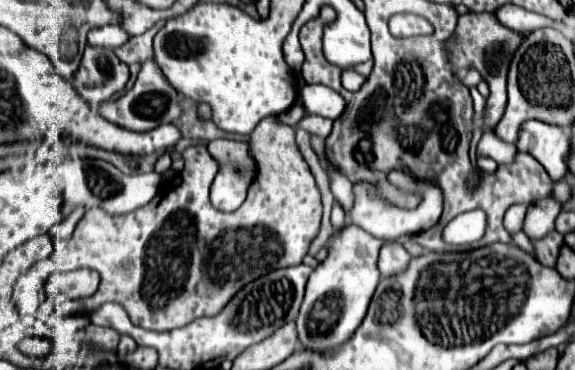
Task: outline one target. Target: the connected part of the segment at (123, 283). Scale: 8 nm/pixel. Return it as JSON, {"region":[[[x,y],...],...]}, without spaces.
{"region":[[[278,117],[262,119],[252,131],[250,153],[254,153],[254,159],[258,161],[258,181],[250,185],[246,201],[234,213],[218,211],[210,203],[208,193],[212,185],[212,173],[218,171],[218,163],[210,157],[206,145],[202,143],[188,147],[183,152],[186,165],[180,175],[164,181],[150,205],[138,207],[124,215],[110,215],[102,207],[88,209],[78,223],[78,229],[82,231],[74,233],[82,239],[78,243],[70,241],[70,271],[78,267],[96,269],[102,281],[92,297],[82,299],[84,311],[90,313],[106,301],[116,301],[128,311],[134,325],[150,331],[172,331],[192,323],[194,319],[218,315],[228,301],[254,279],[276,269],[300,265],[308,255],[312,239],[320,231],[322,203],[316,181],[296,147],[294,129],[280,123]]]}

